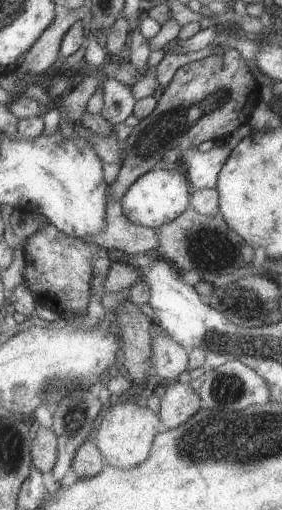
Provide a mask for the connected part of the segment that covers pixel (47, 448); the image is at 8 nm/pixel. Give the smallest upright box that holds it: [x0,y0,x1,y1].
[32,428,60,478]

